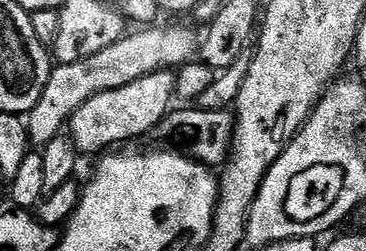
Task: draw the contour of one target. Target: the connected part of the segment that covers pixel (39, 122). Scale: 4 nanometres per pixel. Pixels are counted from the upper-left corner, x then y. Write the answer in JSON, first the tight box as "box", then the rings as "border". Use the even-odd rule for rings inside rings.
{"box":[25,25,200,149],"border":[[[150,25],[135,30],[138,31],[135,35],[127,33],[120,41],[116,41],[116,45],[108,45],[108,49],[92,53],[92,57],[84,57],[84,61],[58,63],[50,72],[44,93],[40,93],[40,101],[36,101],[36,105],[25,116],[31,144],[41,149],[48,145],[48,141],[59,138],[68,120],[74,116],[76,109],[80,109],[80,105],[84,105],[84,101],[100,93],[120,89],[145,75],[177,69],[195,58],[200,47],[197,34],[194,36],[186,27],[158,26]]]}

